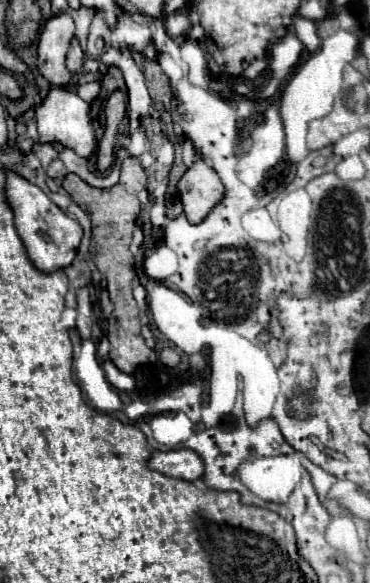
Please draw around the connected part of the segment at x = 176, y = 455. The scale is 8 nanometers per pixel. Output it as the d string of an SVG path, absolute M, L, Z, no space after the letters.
M187 448L171 450L171 452L153 450L151 458L147 460L147 466L161 474L169 474L173 478L181 478L189 482L199 480L203 474L201 458L193 450L187 450Z

